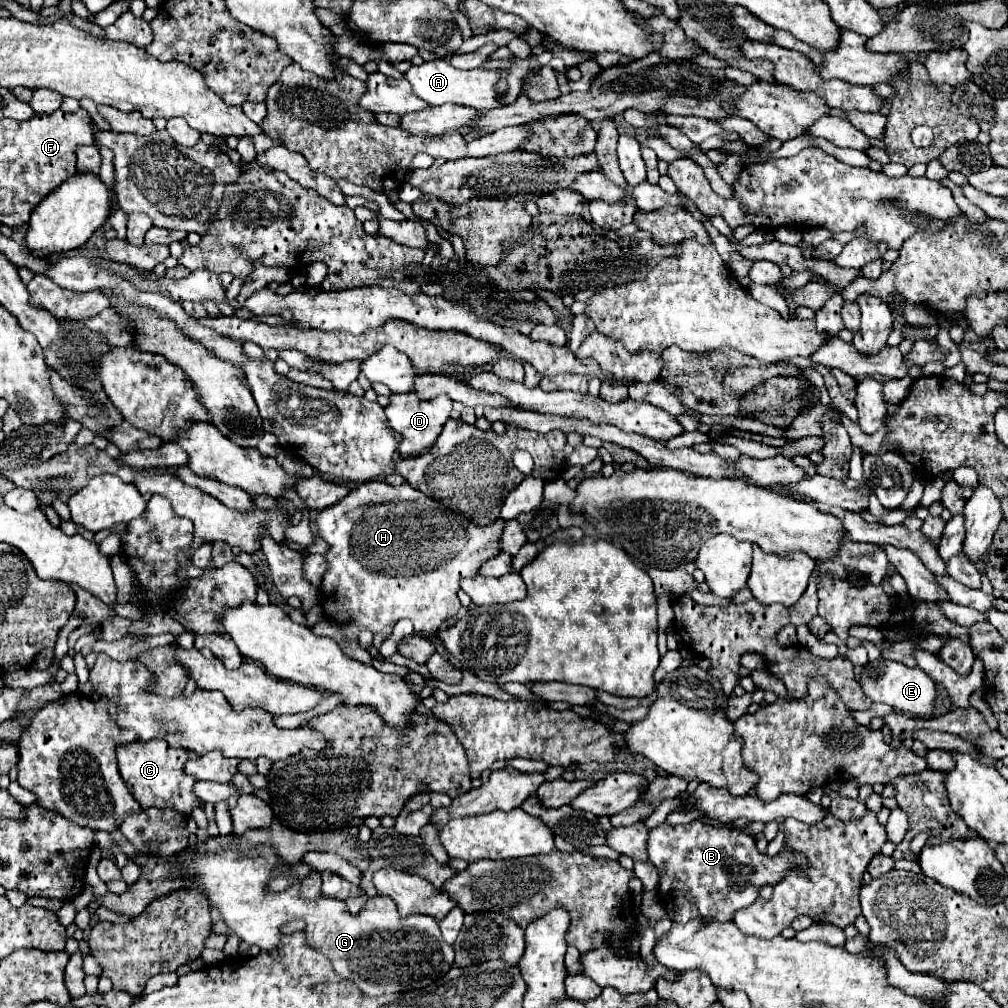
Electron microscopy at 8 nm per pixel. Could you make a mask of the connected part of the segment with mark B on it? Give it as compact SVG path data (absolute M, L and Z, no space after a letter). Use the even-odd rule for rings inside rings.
M693 821L689 825L659 825L649 831L649 861L659 873L659 901L675 923L691 919L731 921L737 909L749 907L759 899L759 889L777 885L789 871L805 871L809 861L793 851L781 849L775 859L763 855L755 847L755 839L743 831L717 829L713 825Z

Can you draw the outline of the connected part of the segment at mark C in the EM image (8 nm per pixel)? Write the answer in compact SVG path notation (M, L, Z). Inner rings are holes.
M153 739L145 743L135 741L129 745L117 747L121 777L143 809L149 809L149 807L175 809L183 815L191 815L193 807L203 809L201 799L197 801L197 795L193 795L193 783L197 781L191 775L185 775L185 763L189 759L197 759L197 755L185 749L171 749L163 739Z

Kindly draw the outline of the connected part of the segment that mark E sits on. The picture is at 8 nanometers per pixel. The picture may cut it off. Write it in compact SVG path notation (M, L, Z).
M879 659L879 661L873 661L873 663L865 665L859 683L861 683L863 693L871 701L887 703L897 713L905 713L905 715L913 715L913 717L927 717L935 709L937 685L921 667L911 669L911 667L905 667L903 663L897 663L897 661Z

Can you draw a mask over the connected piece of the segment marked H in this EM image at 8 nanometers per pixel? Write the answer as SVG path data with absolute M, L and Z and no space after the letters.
M369 481L369 483L361 483L361 485L353 487L351 493L349 493L343 501L339 501L337 505L333 505L333 507L329 507L329 509L319 511L319 515L317 515L317 519L315 519L315 529L317 529L315 533L317 533L321 539L325 539L327 545L331 547L329 553L325 555L327 563L329 563L329 569L327 569L327 573L325 573L325 577L323 577L323 583L321 583L321 601L323 601L323 605L327 607L329 619L333 619L333 621L337 621L337 623L343 625L347 639L359 637L359 633L361 633L363 629L369 629L369 631L377 633L377 631L381 631L383 627L393 625L393 623L399 621L399 619L411 619L411 623L413 623L413 627L415 627L415 633L421 635L421 637L431 637L431 635L435 635L437 629L441 627L441 623L443 623L447 617L457 615L459 609L461 609L461 603L459 603L459 597L457 597L461 577L473 577L473 575L477 575L479 569L481 569L481 563L485 563L485 559L493 559L493 555L501 553L501 545L499 545L499 543L501 543L503 525L505 525L505 521L499 519L499 521L495 521L495 523L491 523L491 525L475 527L475 525L469 523L469 519L465 519L461 513L449 511L445 505L441 505L441 503L437 503L435 499L431 499L431 497L423 495L421 491L413 489L409 483L403 483L403 485L399 485L399 487L391 487L391 485L387 485L385 481Z

